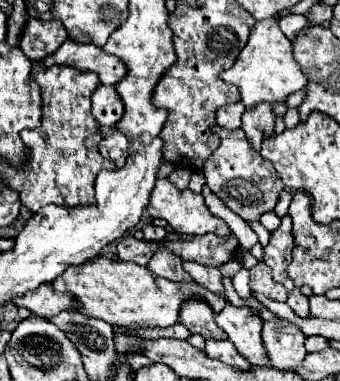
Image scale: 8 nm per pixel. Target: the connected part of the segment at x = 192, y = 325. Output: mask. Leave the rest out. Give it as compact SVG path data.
M187 301L181 307L181 323L205 339L225 339L225 331L217 327L215 313L205 301Z

